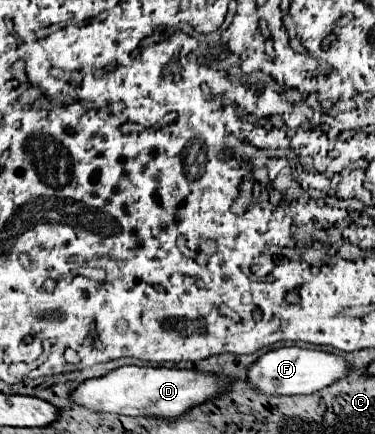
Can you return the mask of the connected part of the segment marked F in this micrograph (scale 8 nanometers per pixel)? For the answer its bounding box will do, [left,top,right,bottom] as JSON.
[247,347,351,395]

